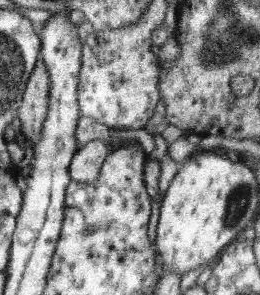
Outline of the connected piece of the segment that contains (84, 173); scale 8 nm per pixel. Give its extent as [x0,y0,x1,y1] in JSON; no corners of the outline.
[68,140,108,183]

